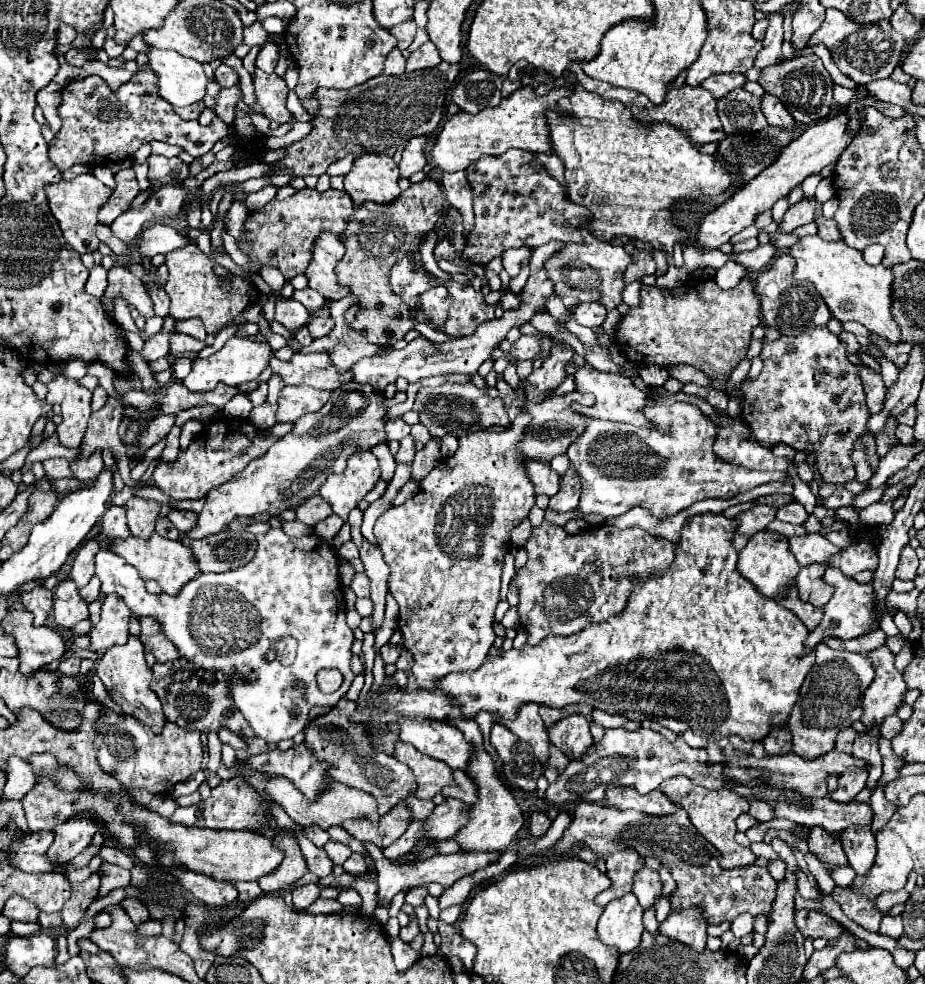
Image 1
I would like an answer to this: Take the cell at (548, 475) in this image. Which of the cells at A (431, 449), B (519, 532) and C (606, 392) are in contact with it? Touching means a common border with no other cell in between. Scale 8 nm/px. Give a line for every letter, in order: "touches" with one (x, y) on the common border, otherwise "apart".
A: apart
B: apart
C: apart

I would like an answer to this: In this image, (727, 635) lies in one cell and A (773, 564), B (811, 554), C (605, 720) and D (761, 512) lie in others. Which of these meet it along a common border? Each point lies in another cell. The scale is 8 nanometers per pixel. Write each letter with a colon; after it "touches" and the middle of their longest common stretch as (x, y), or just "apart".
A: touches (750, 581)
B: apart
C: touches (620, 715)
D: touches (733, 536)

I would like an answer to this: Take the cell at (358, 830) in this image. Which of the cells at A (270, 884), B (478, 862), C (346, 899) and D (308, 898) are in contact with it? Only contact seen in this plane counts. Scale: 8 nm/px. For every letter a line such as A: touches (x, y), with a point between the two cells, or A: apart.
A: apart
B: touches (373, 845)
C: apart
D: apart

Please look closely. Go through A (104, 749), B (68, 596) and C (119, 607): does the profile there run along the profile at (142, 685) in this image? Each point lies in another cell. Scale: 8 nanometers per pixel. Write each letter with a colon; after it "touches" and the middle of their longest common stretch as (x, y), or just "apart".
A: touches (147, 725)
B: apart
C: touches (116, 644)

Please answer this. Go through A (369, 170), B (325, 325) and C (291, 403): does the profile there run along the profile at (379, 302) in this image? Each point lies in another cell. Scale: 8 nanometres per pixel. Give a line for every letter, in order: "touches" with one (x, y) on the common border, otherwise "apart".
A: touches (380, 203)
B: apart
C: apart

